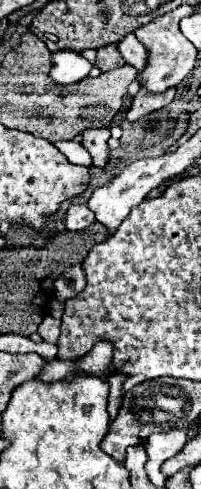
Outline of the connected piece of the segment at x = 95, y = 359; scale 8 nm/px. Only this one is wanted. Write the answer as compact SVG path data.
M109 341L97 343L97 345L93 347L93 351L91 351L85 359L79 361L79 369L107 379L107 377L109 377L109 369L107 369L107 367L109 367L111 355L113 355L113 345L111 345Z

